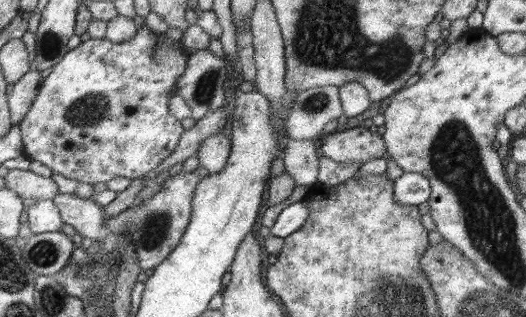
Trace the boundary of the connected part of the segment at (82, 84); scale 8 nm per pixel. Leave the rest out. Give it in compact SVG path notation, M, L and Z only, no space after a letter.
M144 23L137 26L131 40L113 44L106 38L89 39L70 50L53 68L39 90L39 97L20 124L25 154L49 167L53 173L85 184L106 183L123 176L131 180L152 172L179 145L181 124L169 114L167 100L188 64L178 42L153 34Z

